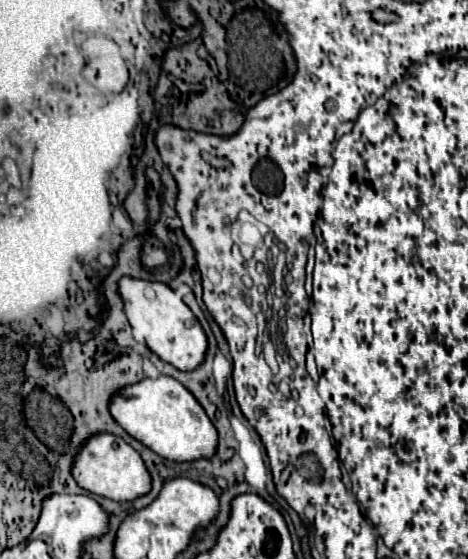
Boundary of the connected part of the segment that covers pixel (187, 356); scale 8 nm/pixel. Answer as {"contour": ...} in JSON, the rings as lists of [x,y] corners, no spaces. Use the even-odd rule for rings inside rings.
{"contour":[[[124,276],[120,280],[120,296],[124,298],[124,312],[134,330],[138,330],[146,338],[146,346],[160,356],[160,360],[172,364],[182,372],[196,370],[204,364],[208,338],[192,314],[192,310],[184,304],[184,300],[170,290],[162,282],[146,282],[146,280],[132,280]]]}

